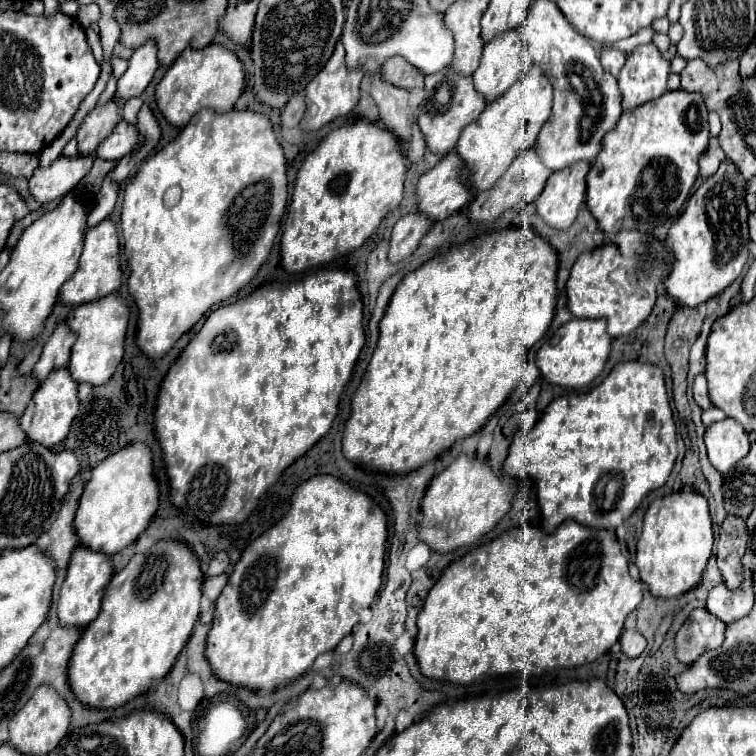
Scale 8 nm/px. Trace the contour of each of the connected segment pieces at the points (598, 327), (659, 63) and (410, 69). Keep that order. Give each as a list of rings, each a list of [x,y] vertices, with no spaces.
[[[571,319],[563,323],[549,343],[537,351],[537,367],[545,381],[561,387],[581,389],[597,379],[605,367],[605,361],[611,351],[611,337],[605,331],[605,319]]]
[[[653,43],[637,47],[623,65],[617,81],[623,97],[623,109],[635,109],[665,93],[669,61],[661,57]]]
[[[389,57],[383,67],[381,67],[385,79],[389,83],[395,83],[397,87],[405,87],[405,89],[413,89],[413,87],[423,87],[423,73],[413,67],[411,63],[407,63],[401,57]]]

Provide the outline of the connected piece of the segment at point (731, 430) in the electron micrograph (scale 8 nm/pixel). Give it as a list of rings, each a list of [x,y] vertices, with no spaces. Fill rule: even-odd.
[[[735,419],[711,425],[705,433],[705,445],[711,465],[721,475],[733,469],[749,453],[749,437]]]

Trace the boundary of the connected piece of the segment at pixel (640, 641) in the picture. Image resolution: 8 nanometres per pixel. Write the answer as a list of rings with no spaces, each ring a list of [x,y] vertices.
[[[625,629],[621,635],[621,647],[623,647],[625,657],[639,657],[645,651],[647,641],[635,629]]]

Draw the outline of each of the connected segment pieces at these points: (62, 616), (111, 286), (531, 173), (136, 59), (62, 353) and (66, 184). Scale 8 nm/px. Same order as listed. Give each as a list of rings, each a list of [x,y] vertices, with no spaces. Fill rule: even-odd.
[[[77,547],[71,555],[67,577],[61,587],[59,595],[59,621],[67,627],[87,627],[101,611],[101,599],[105,595],[105,587],[109,585],[109,579],[113,577],[113,563],[111,557],[105,553],[93,553],[87,547]]]
[[[105,219],[99,225],[85,231],[85,245],[83,245],[83,253],[79,257],[79,267],[73,273],[73,277],[63,283],[61,293],[59,293],[59,303],[81,305],[81,303],[89,303],[89,301],[107,297],[121,287],[121,279],[123,279],[123,269],[121,269],[121,261],[119,261],[117,229],[111,219]]]
[[[529,147],[523,153],[519,153],[513,163],[509,165],[509,169],[505,171],[505,175],[501,175],[501,179],[495,183],[495,187],[491,187],[489,191],[481,191],[477,193],[477,197],[473,199],[471,207],[469,207],[469,217],[471,221],[479,223],[479,221],[489,221],[489,219],[497,219],[503,211],[515,207],[515,205],[525,205],[531,203],[539,197],[539,193],[545,187],[547,177],[551,175],[549,167],[545,167],[545,163],[541,163],[539,155],[537,155],[537,147]]]
[[[153,39],[147,41],[145,45],[137,47],[127,63],[129,63],[129,67],[127,67],[125,75],[117,81],[117,95],[123,99],[139,97],[145,91],[145,87],[149,85],[149,81],[153,79],[153,73],[159,67],[157,45],[153,43]]]
[[[59,321],[55,325],[53,335],[49,337],[49,341],[43,347],[43,353],[33,369],[33,373],[37,375],[37,379],[45,379],[53,369],[59,367],[67,367],[69,363],[69,355],[71,355],[71,347],[75,343],[77,335],[69,329],[69,325],[65,321]]]
[[[93,153],[79,157],[61,155],[49,167],[37,167],[29,179],[31,195],[39,203],[49,203],[67,195],[85,177],[87,167],[93,165],[93,159]]]

